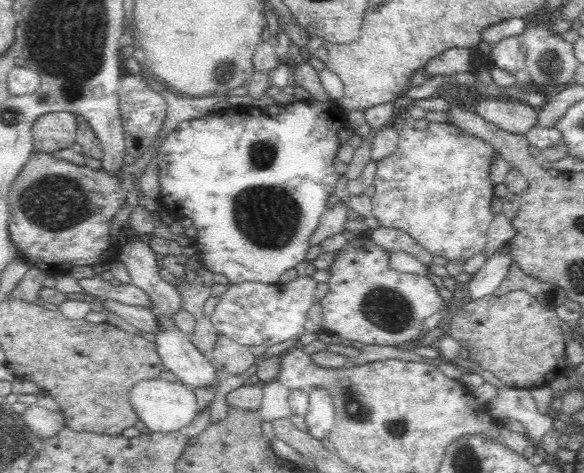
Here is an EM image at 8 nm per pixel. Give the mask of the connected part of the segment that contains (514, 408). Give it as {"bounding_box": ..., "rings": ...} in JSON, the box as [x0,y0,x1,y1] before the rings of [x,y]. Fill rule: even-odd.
{"bounding_box":[487,386,553,443],"rings":[[[507,386],[496,389],[494,399],[488,402],[487,406],[489,413],[497,421],[510,417],[522,423],[526,438],[531,443],[538,443],[553,427],[553,416],[542,415],[538,411],[530,388]]]}

